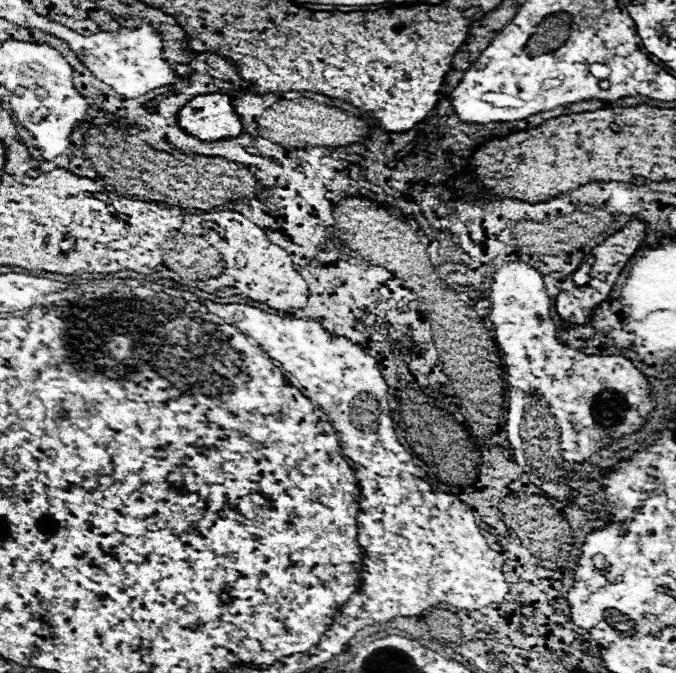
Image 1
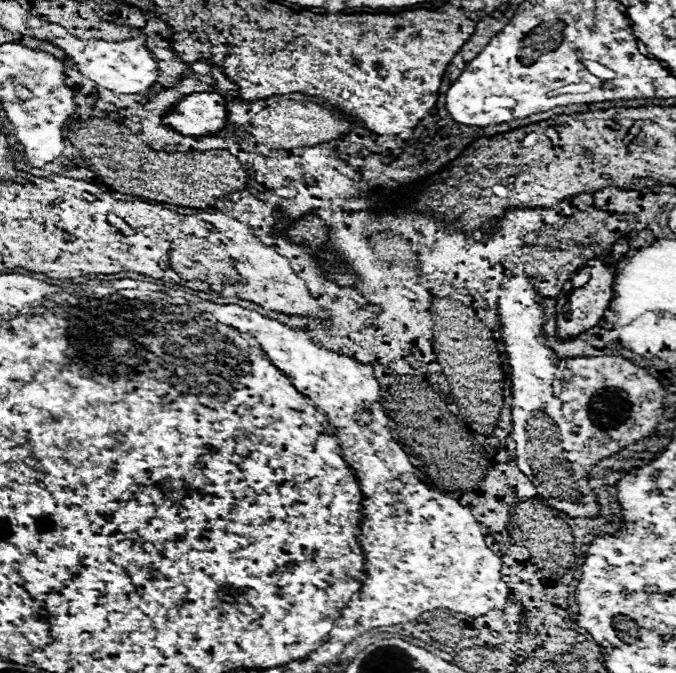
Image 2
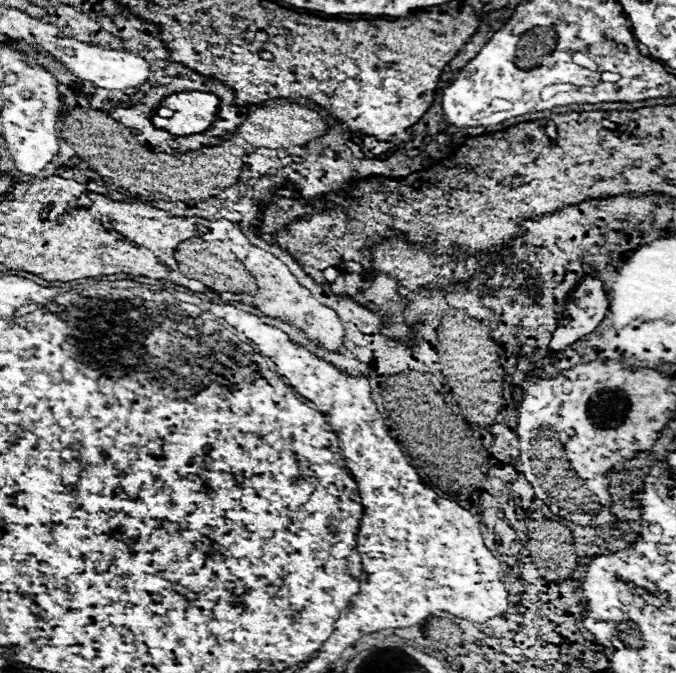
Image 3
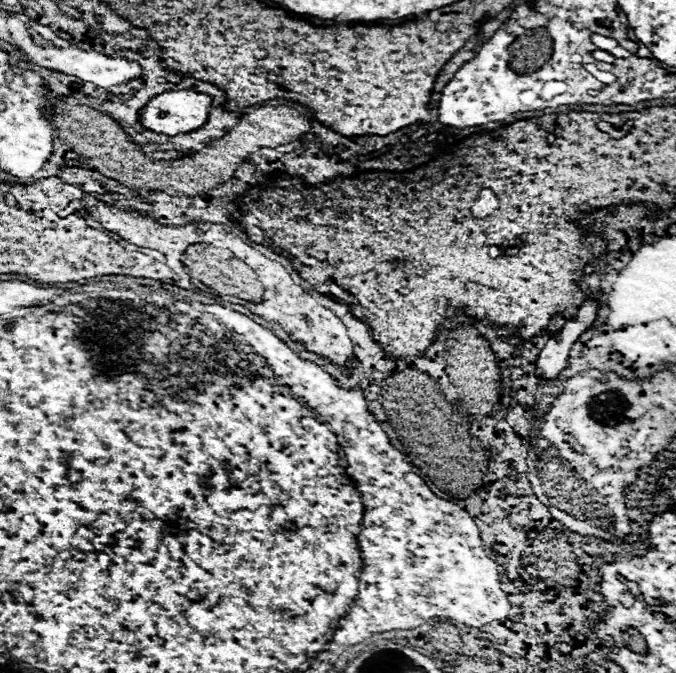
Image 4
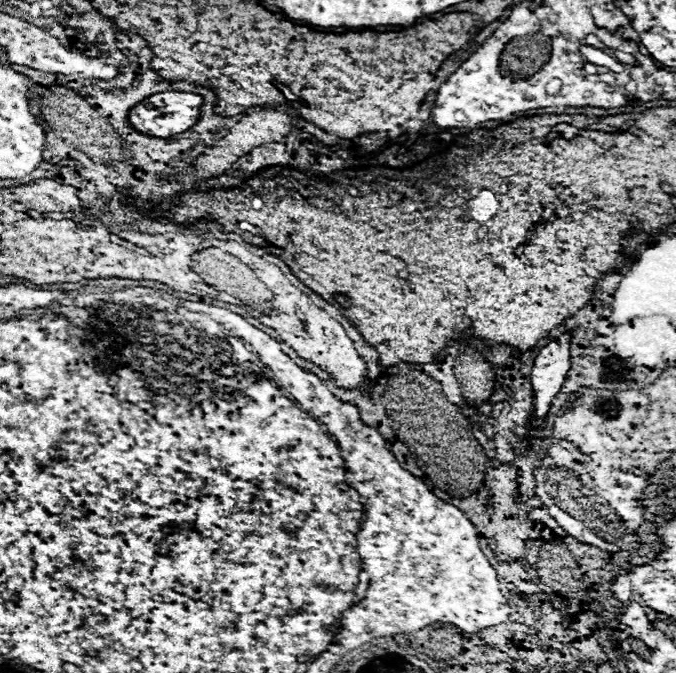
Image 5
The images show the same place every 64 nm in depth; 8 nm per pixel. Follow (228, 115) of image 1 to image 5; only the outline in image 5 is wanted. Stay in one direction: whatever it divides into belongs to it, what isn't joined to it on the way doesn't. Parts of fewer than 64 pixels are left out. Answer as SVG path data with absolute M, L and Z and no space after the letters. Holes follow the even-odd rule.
M160 92L144 98L128 112L128 122L140 134L168 138L186 132L200 114L202 96L190 92Z

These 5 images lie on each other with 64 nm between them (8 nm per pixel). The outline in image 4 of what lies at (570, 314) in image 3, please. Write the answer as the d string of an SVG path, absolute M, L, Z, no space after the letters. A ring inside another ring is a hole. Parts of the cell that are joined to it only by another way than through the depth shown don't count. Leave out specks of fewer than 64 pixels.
M590 298L584 300L584 304L578 308L576 320L570 320L552 340L540 350L536 358L536 376L540 380L558 380L560 372L568 366L568 354L572 344L578 340L582 332L590 326L590 322L596 318L596 302Z

